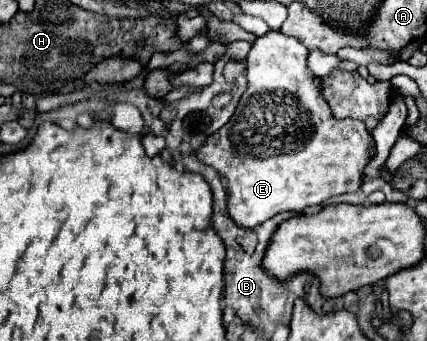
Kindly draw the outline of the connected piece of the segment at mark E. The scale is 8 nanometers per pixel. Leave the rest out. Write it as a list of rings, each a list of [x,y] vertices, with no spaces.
[[[266,33],[252,43],[248,61],[248,89],[240,97],[230,121],[210,135],[198,149],[200,161],[214,167],[228,181],[228,213],[240,227],[258,227],[282,211],[302,213],[306,207],[322,205],[334,195],[356,193],[362,185],[366,165],[374,159],[372,133],[358,119],[334,119],[328,103],[322,99],[320,79],[306,67],[308,49],[284,33]]]

